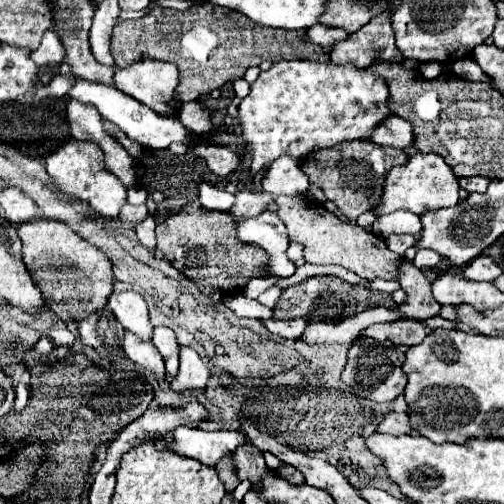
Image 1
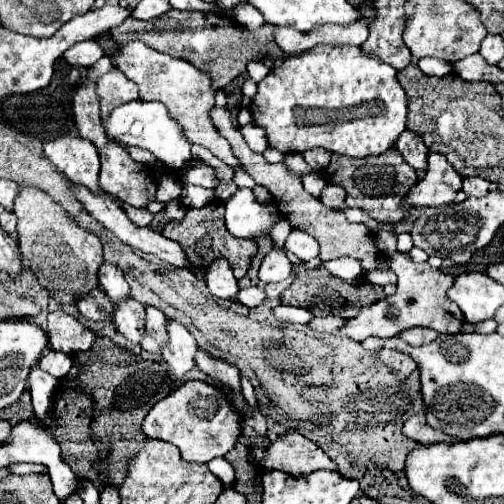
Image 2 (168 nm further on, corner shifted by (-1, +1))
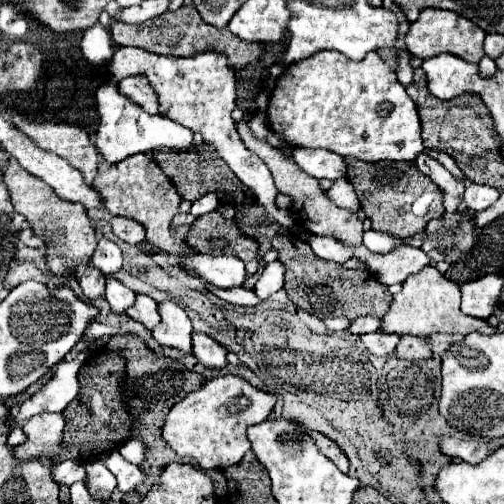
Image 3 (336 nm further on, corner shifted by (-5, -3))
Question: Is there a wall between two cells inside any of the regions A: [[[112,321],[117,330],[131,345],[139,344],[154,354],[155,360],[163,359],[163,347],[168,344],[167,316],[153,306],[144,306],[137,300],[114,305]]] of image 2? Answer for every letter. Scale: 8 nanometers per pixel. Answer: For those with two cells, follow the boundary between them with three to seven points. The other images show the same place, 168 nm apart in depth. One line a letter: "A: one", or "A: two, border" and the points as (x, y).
A: two, border (145, 307), (145, 335), (141, 340), (141, 344)

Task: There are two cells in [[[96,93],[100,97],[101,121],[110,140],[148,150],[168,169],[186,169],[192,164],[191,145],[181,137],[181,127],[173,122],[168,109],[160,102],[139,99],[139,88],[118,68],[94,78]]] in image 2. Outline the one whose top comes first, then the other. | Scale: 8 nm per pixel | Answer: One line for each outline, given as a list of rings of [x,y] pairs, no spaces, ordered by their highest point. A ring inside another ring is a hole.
[[[118,68],[94,78],[96,93],[100,97],[101,121],[109,120],[110,113],[125,102],[139,99],[139,88]]]
[[[140,99],[125,102],[113,108],[109,120],[103,120],[104,131],[110,140],[125,145],[148,150],[168,169],[186,169],[192,164],[191,145],[181,137],[181,127],[173,122],[168,109],[160,102],[143,101]]]

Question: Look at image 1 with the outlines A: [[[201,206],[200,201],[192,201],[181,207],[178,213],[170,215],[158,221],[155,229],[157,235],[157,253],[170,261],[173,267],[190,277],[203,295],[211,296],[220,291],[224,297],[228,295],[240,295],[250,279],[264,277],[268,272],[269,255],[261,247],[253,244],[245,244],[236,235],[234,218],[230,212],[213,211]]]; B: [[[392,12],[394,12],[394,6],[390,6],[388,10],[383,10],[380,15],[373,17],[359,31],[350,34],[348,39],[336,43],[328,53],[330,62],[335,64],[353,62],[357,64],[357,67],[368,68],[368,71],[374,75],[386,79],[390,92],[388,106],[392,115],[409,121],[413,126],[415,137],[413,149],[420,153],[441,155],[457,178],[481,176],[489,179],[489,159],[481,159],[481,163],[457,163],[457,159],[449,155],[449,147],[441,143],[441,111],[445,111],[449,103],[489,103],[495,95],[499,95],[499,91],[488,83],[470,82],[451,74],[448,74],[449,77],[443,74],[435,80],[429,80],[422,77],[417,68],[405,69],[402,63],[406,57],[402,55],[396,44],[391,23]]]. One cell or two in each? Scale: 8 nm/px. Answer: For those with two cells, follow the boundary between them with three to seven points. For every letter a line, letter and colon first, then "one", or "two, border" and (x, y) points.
A: one
B: two, border (401, 64), (378, 59), (367, 67)

